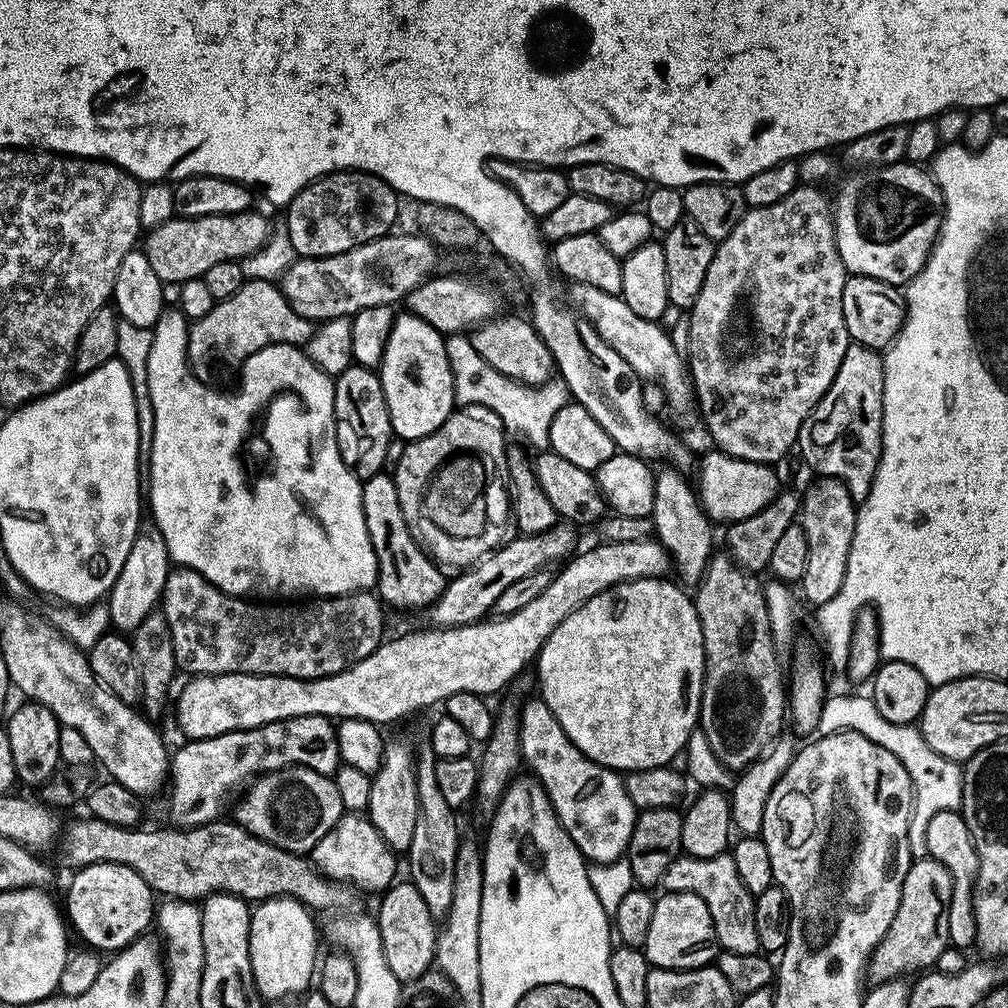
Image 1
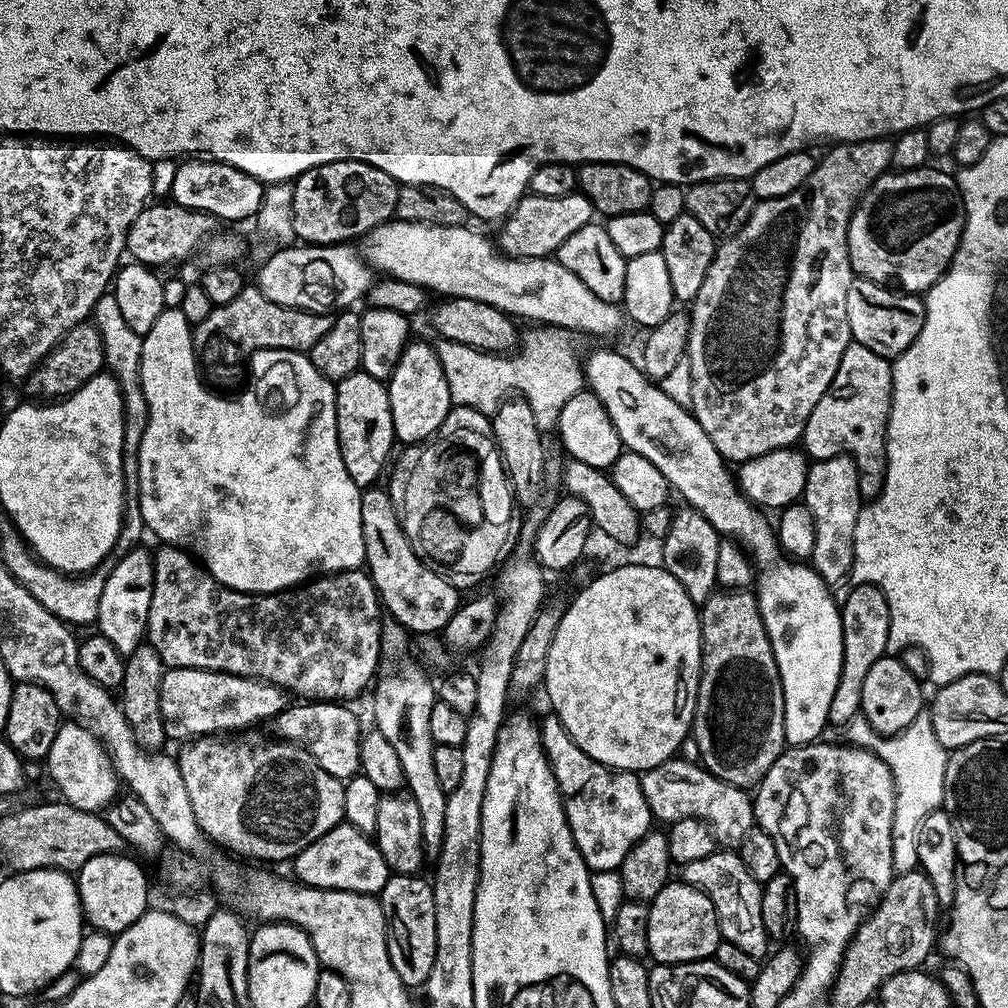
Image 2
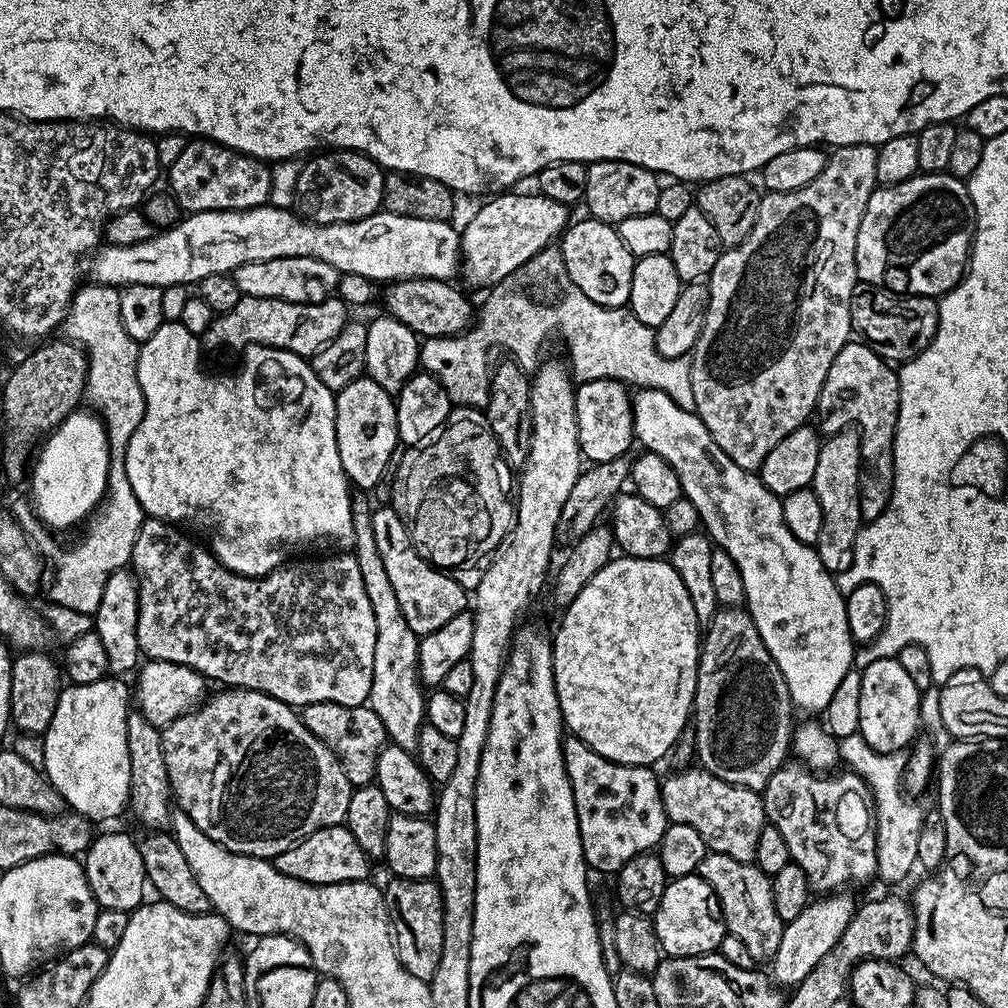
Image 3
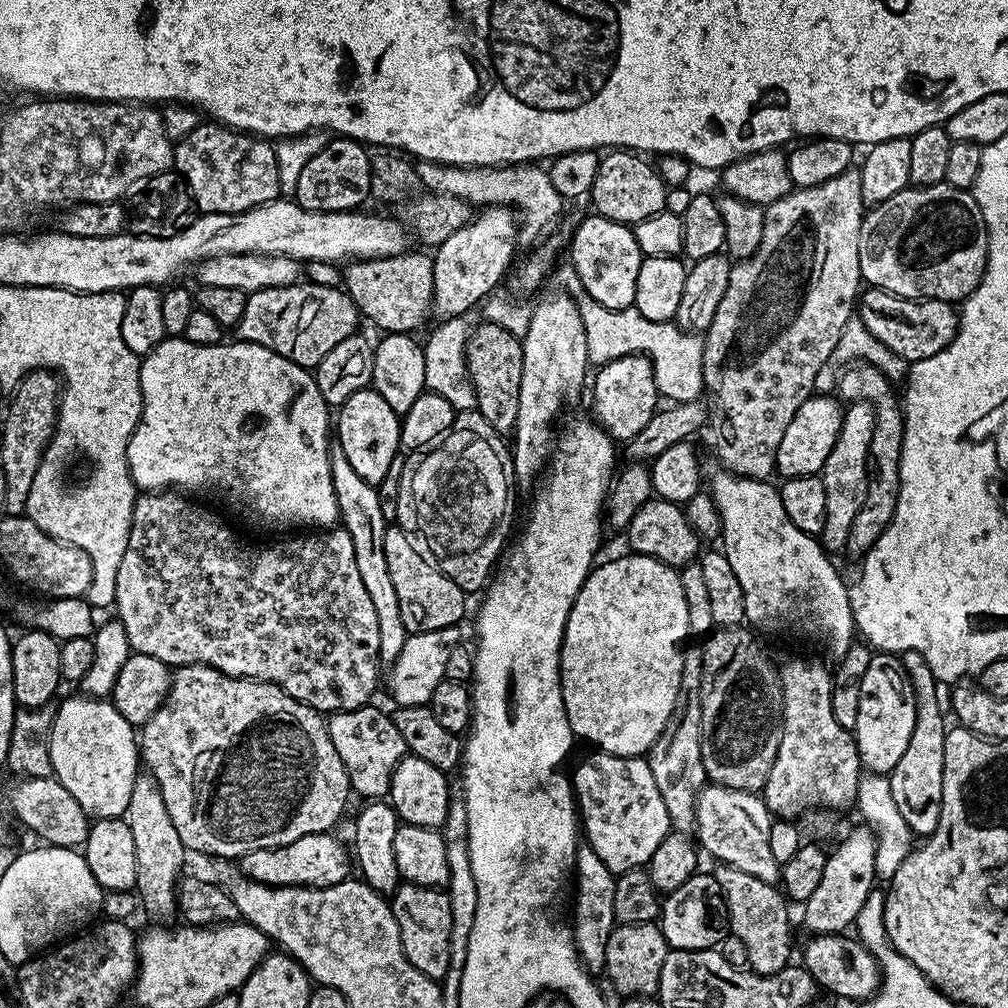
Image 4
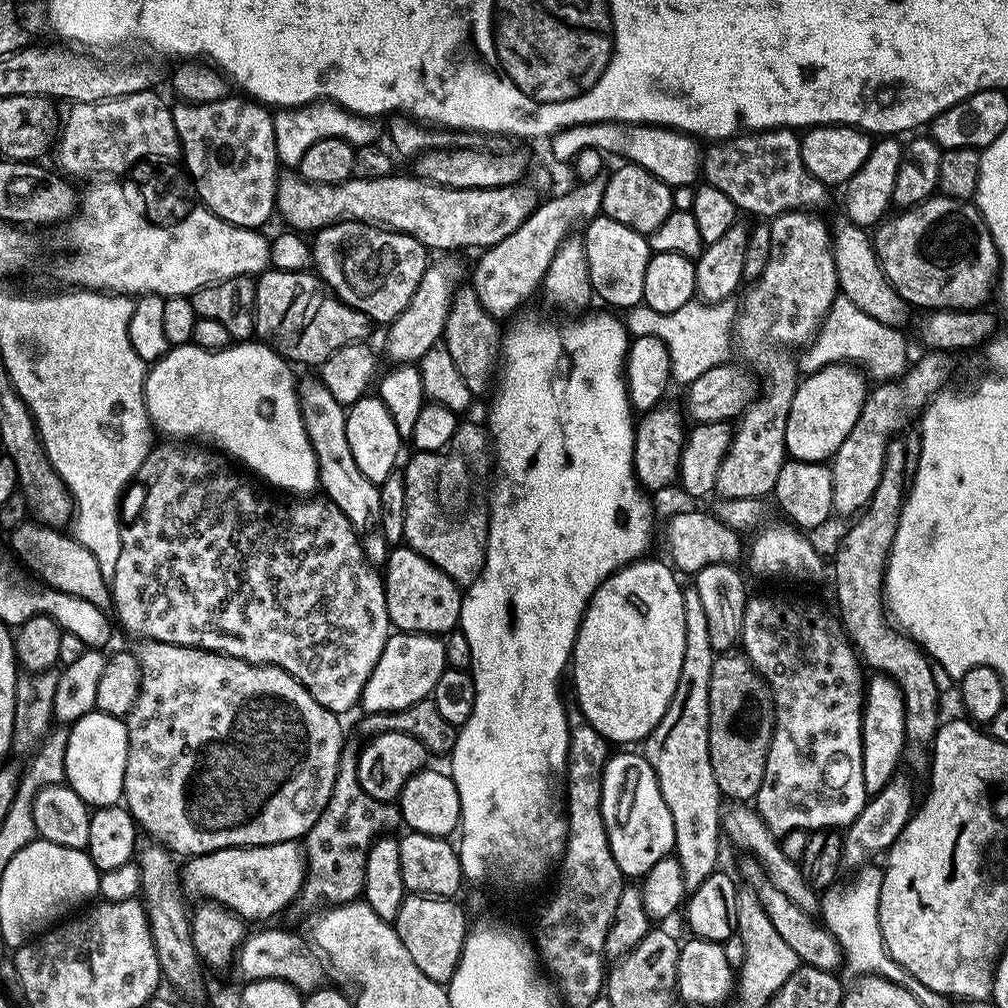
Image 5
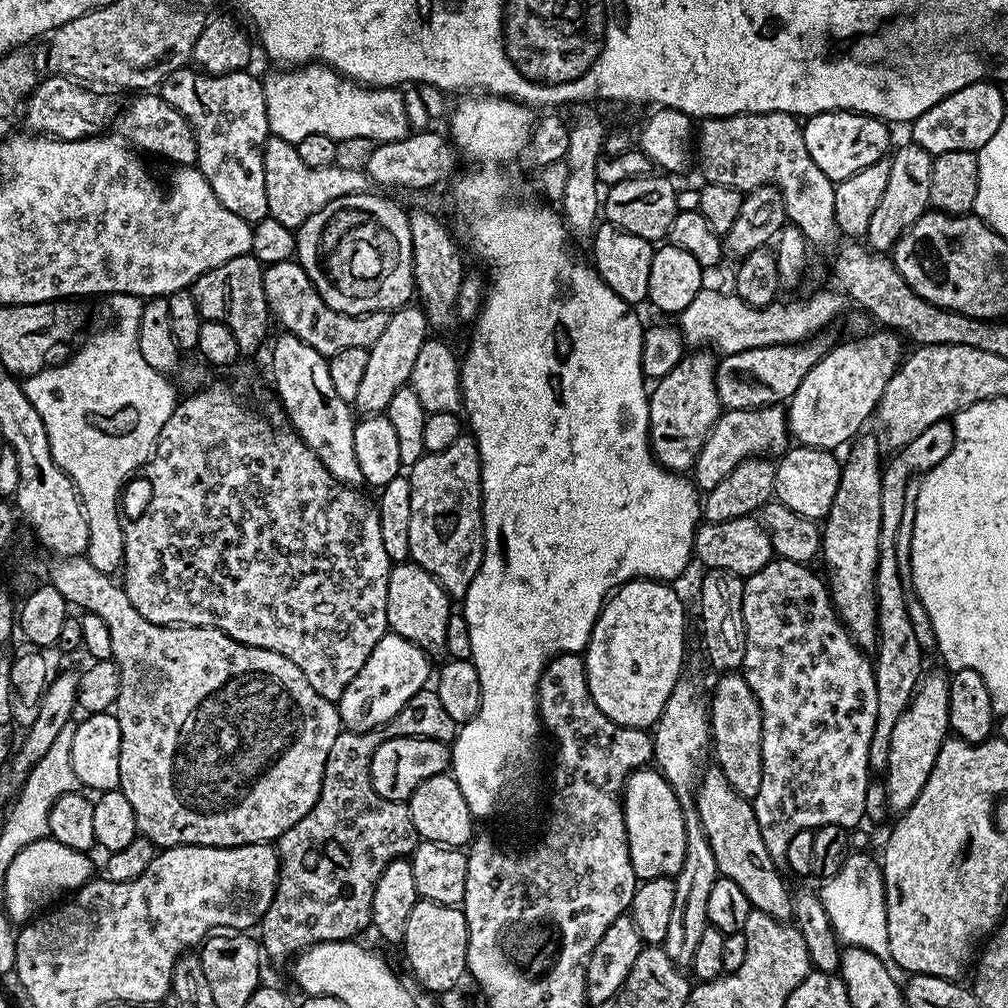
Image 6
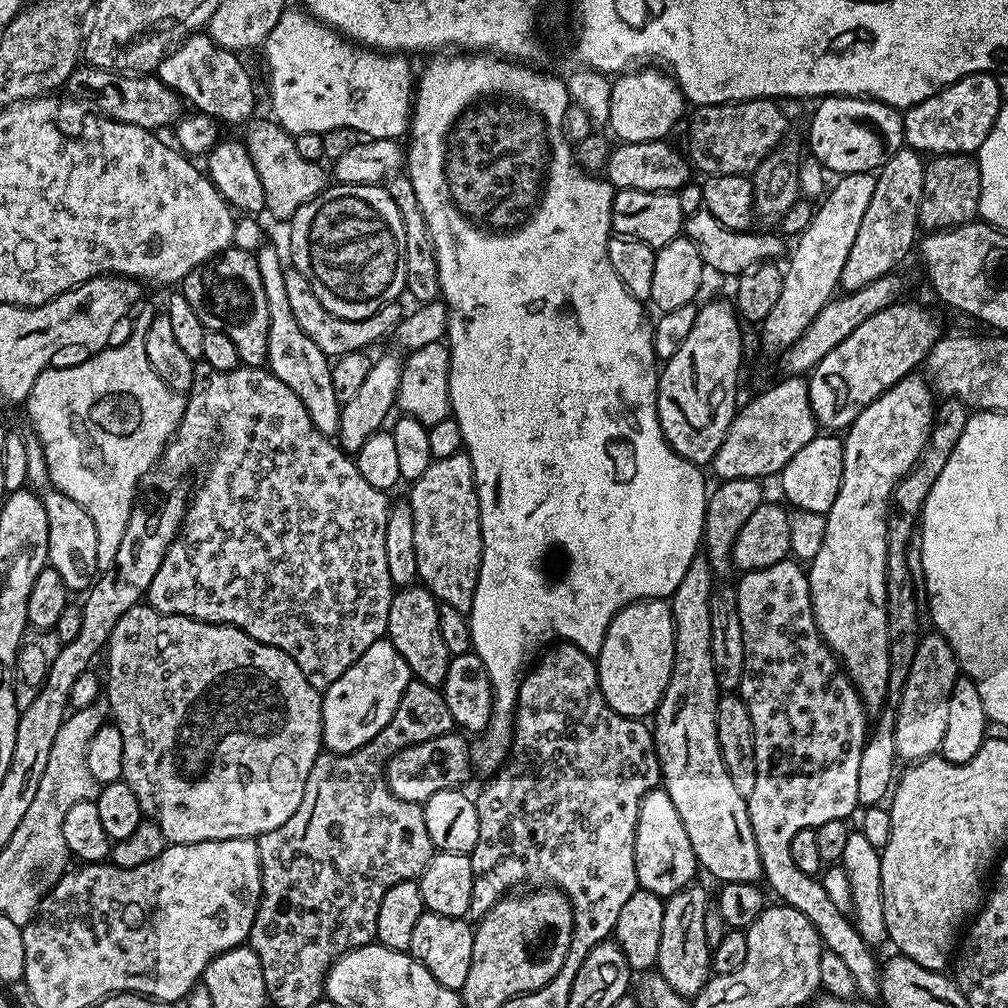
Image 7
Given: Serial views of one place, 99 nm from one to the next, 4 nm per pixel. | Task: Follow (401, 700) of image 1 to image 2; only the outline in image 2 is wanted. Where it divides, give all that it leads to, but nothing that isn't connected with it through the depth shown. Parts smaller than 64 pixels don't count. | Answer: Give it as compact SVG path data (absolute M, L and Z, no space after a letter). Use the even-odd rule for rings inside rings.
M170 668L162 678L160 701L168 740L188 742L202 736L230 734L234 728L246 728L259 720L271 721L289 707L290 696L277 684L251 680L248 676L232 676L205 668Z

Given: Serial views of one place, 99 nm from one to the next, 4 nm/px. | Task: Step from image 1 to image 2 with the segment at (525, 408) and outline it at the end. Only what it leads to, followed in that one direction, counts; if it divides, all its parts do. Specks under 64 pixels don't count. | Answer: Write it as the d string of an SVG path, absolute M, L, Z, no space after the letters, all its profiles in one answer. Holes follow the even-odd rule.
M532 326L529 329L525 336L523 333L520 356L479 352L477 348L462 346L462 342L437 339L434 347L438 362L442 362L442 374L446 374L453 405L473 408L483 416L491 417L505 400L519 394L530 410L534 410L541 430L555 429L562 406L585 387L582 360L576 357L576 344L572 341L575 339L567 328Z

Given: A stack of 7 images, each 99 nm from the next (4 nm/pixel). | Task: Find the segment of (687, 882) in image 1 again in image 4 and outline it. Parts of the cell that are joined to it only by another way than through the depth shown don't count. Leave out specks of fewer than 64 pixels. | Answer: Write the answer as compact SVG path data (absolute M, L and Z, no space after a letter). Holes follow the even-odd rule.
M727 866L717 867L714 875L722 886L722 894L728 907L731 935L742 938L748 955L748 968L765 978L775 977L777 972L789 967L792 956L792 932L788 929L788 908L781 889L775 884L762 882L746 870Z

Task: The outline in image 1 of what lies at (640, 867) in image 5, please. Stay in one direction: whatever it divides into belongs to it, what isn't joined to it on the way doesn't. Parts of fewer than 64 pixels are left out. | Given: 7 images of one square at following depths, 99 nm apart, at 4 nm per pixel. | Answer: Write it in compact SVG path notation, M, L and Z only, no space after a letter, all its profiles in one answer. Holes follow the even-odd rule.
M539 698L520 708L520 754L523 763L532 767L531 775L546 790L558 822L570 834L585 861L605 864L627 853L638 809L630 802L630 794L626 794L624 776L582 754Z

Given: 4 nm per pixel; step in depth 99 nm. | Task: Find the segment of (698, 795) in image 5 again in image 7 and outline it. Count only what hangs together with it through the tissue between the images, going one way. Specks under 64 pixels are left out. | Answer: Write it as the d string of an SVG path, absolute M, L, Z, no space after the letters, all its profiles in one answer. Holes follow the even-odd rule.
M699 882L678 890L673 896L664 900L662 914L662 942L658 946L658 958L655 971L678 994L694 998L707 986L712 970L712 949L706 942L706 914L710 910L710 896Z

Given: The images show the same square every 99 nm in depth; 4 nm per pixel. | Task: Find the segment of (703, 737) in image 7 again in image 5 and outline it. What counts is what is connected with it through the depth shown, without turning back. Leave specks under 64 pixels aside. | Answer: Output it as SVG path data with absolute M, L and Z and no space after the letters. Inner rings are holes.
M744 858L740 864L740 872L744 875L745 882L748 883L745 885L755 892L758 902L764 908L766 918L770 918L774 930L778 930L778 934L785 940L786 946L790 946L790 950L794 950L801 965L817 968L823 972L836 972L845 963L843 949L840 948L839 942L827 931L823 923L798 906L794 906L794 902L790 902L790 898L786 898L786 894L782 894L782 890L778 890L778 886L774 886L768 881L768 875L755 860Z

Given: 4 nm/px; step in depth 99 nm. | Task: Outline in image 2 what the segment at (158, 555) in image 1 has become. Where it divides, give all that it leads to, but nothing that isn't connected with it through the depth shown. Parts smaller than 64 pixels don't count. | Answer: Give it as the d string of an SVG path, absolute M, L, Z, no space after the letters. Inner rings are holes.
M144 546L127 549L124 556L113 568L107 569L106 586L102 586L102 598L98 602L98 610L94 624L99 635L110 638L114 642L114 650L118 650L126 658L140 644L145 643L148 635L148 615L150 614L150 598L154 590L153 553L147 552Z

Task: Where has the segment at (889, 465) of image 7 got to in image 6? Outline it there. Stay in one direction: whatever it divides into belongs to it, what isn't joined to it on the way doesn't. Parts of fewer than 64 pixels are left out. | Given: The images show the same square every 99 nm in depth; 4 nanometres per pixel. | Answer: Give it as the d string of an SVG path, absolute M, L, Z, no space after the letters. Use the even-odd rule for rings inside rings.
M857 439L847 449L847 452L849 451L848 461L845 459L842 464L838 494L834 494L834 502L822 524L824 533L822 560L828 563L828 572L832 577L827 577L826 583L832 594L832 603L836 605L840 619L844 621L845 628L861 648L872 650L876 646L876 598L874 593L876 590L876 564L880 560L880 478L882 475L882 459L880 460L880 448L874 441L859 440Z

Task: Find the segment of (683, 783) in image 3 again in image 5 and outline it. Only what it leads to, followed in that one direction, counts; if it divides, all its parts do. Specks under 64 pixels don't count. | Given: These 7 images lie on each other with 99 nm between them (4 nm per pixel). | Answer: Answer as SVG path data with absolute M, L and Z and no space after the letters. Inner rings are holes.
M736 802L731 805L732 809L725 811L722 816L722 832L725 837L728 836L740 848L745 848L747 855L755 860L764 872L768 875L768 881L774 886L778 886L778 890L782 890L782 894L786 894L786 898L790 898L790 902L794 902L794 906L798 906L804 912L816 914L820 912L821 897L818 895L817 889L811 888L806 882L806 878L802 878L802 870L799 863L790 858L786 858L786 854L782 854L780 849L780 840L776 833L766 826L766 822L761 818L755 807L749 806L744 802Z

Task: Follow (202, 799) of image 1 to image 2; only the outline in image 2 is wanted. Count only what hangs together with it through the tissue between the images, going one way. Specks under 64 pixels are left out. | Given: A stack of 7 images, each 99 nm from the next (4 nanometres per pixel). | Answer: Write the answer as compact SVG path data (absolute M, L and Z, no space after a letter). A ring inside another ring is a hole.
M296 702L281 710L274 718L275 735L281 740L301 744L314 754L318 766L341 782L347 782L360 772L360 738L362 727L354 713L340 702Z

